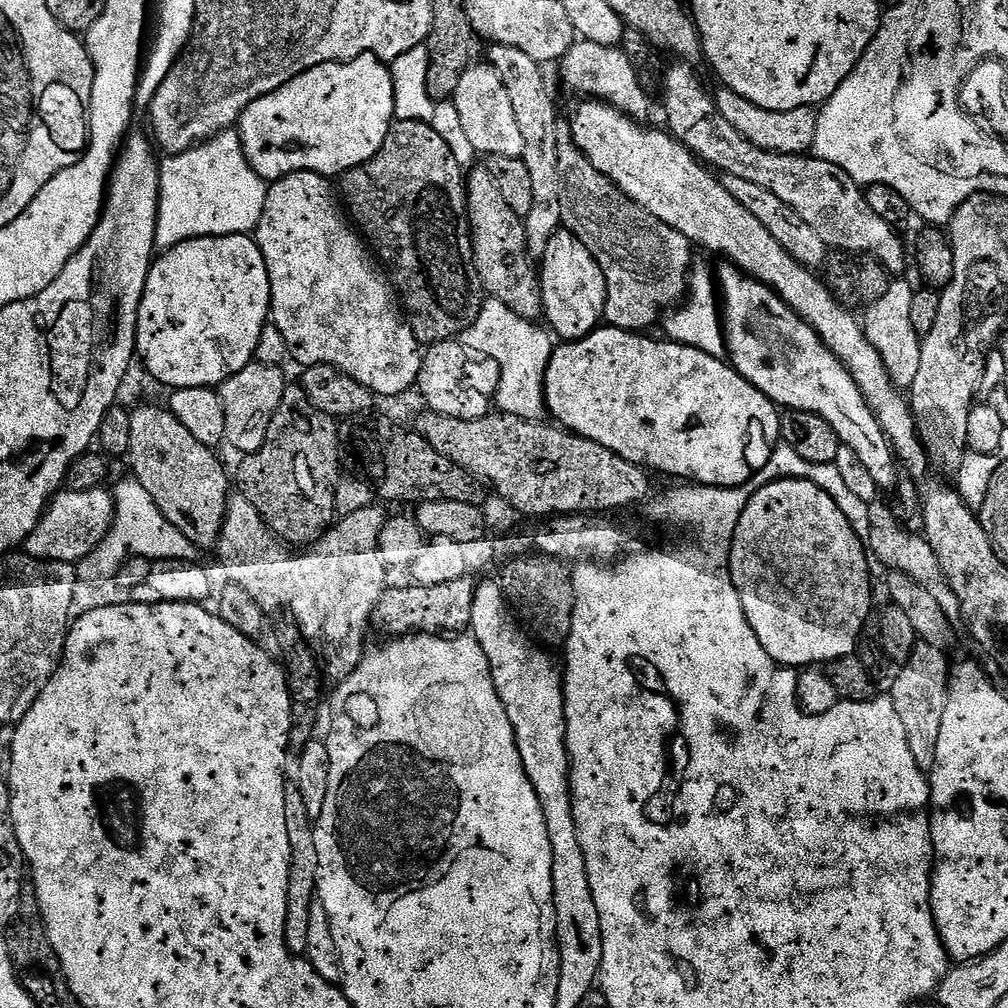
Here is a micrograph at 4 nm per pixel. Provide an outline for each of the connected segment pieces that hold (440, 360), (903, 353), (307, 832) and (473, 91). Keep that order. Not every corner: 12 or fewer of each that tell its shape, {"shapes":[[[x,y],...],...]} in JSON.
{"shapes":[[[459,339],[433,344],[418,389],[433,412],[489,415],[500,367]],[[893,279],[862,316],[866,338],[890,378],[911,389],[922,337],[910,306],[916,291]],[[295,781],[284,785],[291,868],[284,937],[307,953],[316,901],[314,822]],[[473,63],[454,97],[460,128],[485,157],[523,157],[510,94]]]}

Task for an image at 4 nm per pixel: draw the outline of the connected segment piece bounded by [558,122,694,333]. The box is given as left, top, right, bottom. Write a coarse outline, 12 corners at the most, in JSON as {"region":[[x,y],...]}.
{"region":[[558,126],[563,227],[606,278],[603,323],[643,333],[685,299],[694,245]]}

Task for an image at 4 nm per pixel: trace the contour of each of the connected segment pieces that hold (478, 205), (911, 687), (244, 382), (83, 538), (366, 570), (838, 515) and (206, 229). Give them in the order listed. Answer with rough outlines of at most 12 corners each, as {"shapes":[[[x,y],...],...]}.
{"shapes":[[[487,166],[466,176],[478,278],[539,321],[544,299],[514,214]],[[918,642],[896,684],[900,723],[930,770],[946,714],[950,660]],[[253,362],[219,385],[227,447],[266,442],[283,367]],[[101,486],[57,492],[23,551],[76,564],[112,529]],[[236,494],[227,579],[350,678],[386,587],[380,506],[281,543]],[[816,483],[751,496],[728,569],[762,648],[857,651],[865,543]],[[239,131],[168,154],[157,249],[255,233],[269,185]]]}

